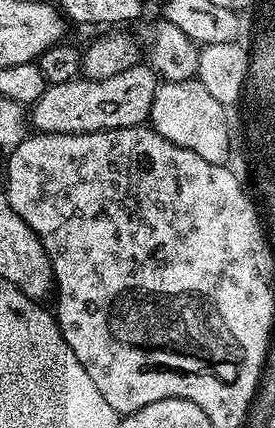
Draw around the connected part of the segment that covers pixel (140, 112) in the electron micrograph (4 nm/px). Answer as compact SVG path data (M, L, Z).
M139 63L108 79L75 79L47 85L44 95L29 106L28 121L40 133L95 133L141 125L150 116L159 84L159 78L149 64Z

